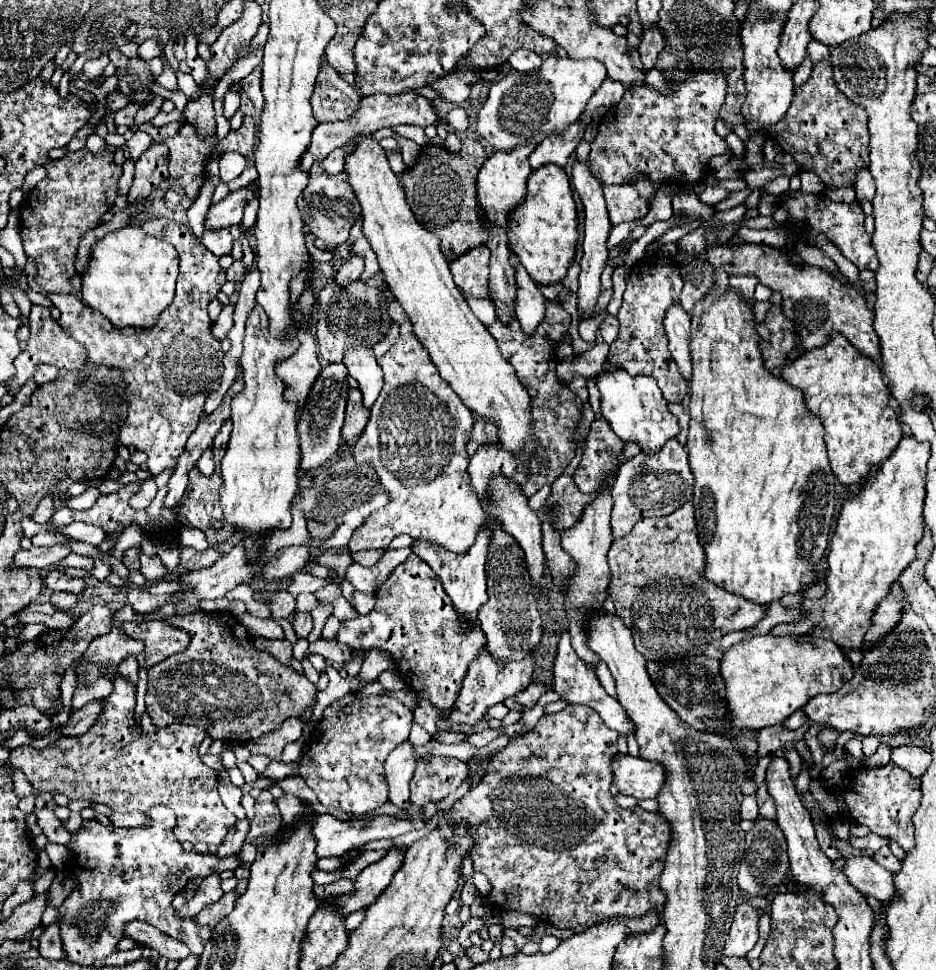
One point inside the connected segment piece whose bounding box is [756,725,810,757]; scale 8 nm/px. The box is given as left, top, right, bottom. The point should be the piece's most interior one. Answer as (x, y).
(772, 738)

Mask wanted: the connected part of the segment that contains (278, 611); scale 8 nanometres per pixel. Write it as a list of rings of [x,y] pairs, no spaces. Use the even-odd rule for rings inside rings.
[[[264,591],[258,595],[262,595],[262,601],[270,603],[270,611],[276,619],[288,619],[296,611],[296,599],[288,591]]]

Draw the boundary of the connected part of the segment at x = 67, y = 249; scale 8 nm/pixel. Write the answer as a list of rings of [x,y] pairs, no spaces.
[[[86,147],[74,153],[66,153],[62,159],[48,159],[46,177],[20,203],[20,235],[24,251],[36,261],[34,281],[52,293],[70,293],[72,277],[76,275],[74,259],[82,233],[94,229],[104,213],[108,213],[116,201],[116,185],[122,175],[122,167],[114,163],[112,151],[100,149],[98,153]]]

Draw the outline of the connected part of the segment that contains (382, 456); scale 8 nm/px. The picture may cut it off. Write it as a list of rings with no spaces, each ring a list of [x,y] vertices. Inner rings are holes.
[[[390,301],[388,313],[392,321],[400,325],[400,337],[388,349],[388,353],[378,357],[378,365],[384,371],[384,387],[370,411],[370,421],[364,433],[360,435],[352,455],[358,463],[372,463],[380,477],[380,483],[388,489],[392,501],[386,507],[374,511],[366,519],[366,523],[354,531],[348,549],[352,553],[362,549],[386,549],[396,535],[404,533],[412,539],[440,545],[442,549],[448,549],[452,553],[466,553],[470,545],[476,541],[478,529],[486,523],[486,513],[478,503],[474,487],[470,483],[470,475],[466,471],[468,453],[464,451],[464,447],[472,431],[472,415],[466,409],[466,405],[462,405],[460,397],[450,389],[450,385],[440,377],[436,365],[430,361],[426,349],[414,335],[410,319],[406,317],[398,301]]]

